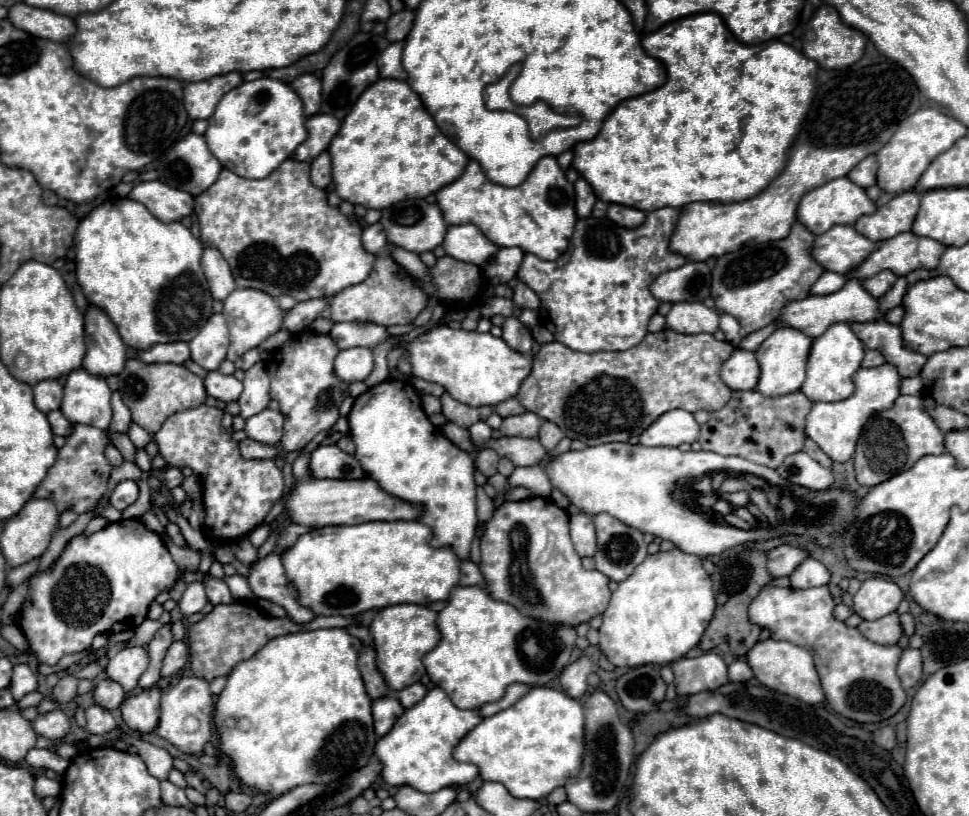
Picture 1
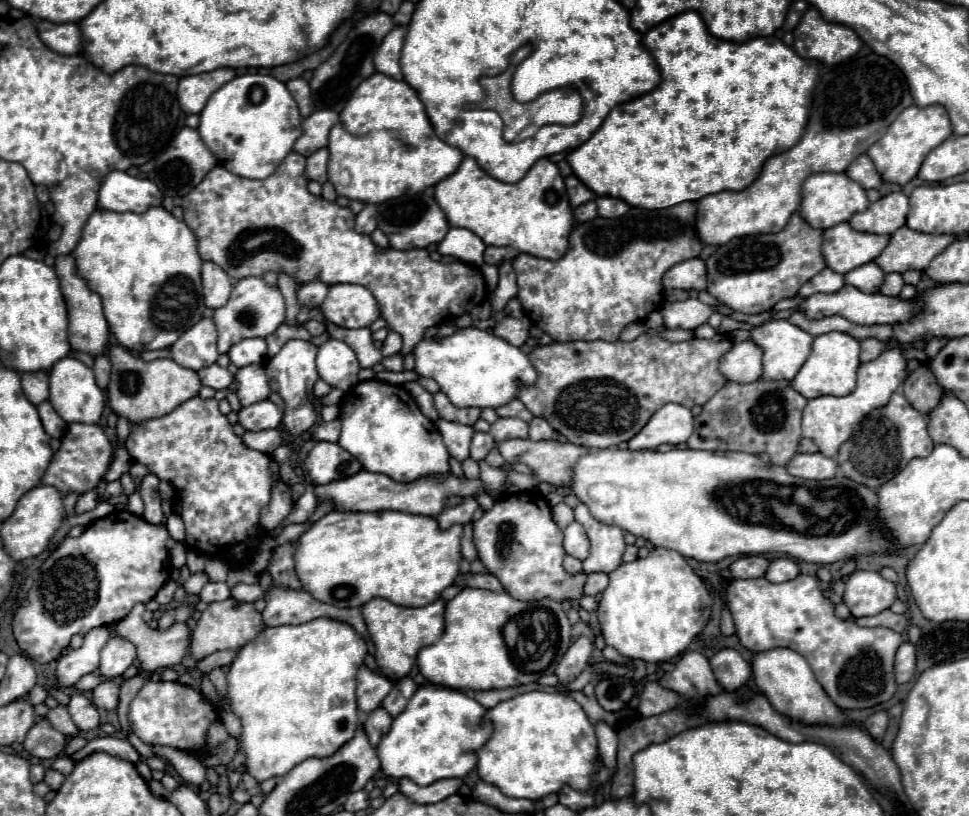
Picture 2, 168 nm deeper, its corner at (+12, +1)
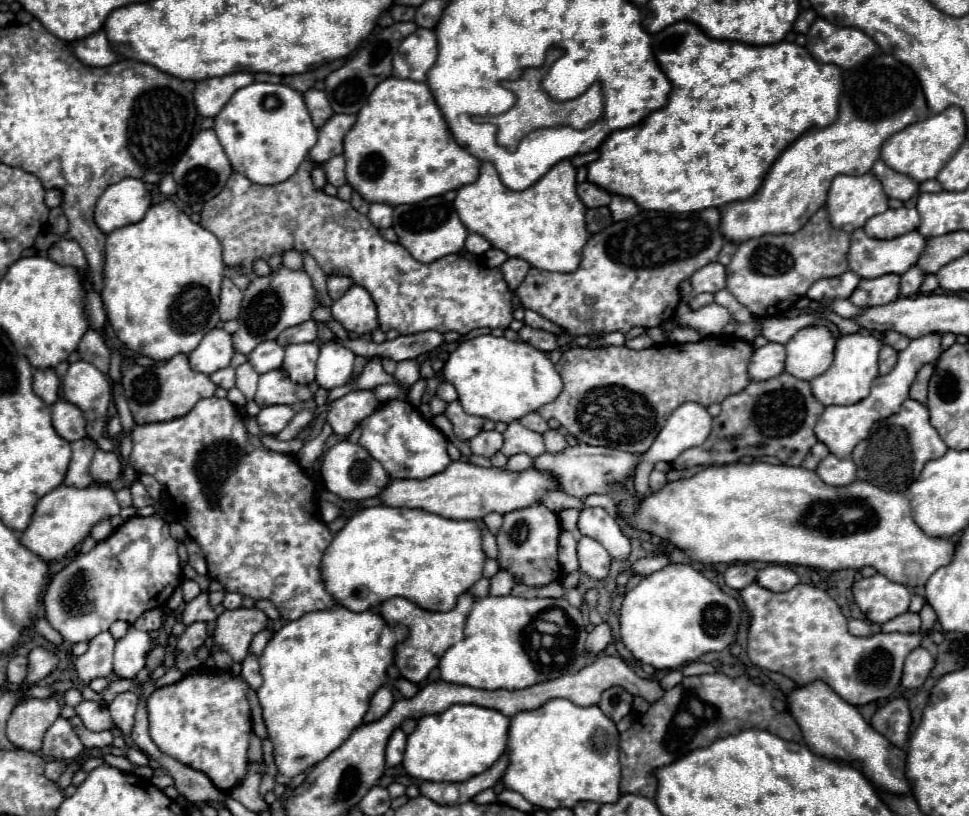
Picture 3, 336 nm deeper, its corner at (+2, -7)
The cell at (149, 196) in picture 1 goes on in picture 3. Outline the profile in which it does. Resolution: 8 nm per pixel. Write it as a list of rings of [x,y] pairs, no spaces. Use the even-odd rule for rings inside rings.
[[[127,178],[111,184],[101,194],[93,218],[103,234],[111,234],[117,228],[139,222],[149,206],[151,194],[147,192],[143,180]]]

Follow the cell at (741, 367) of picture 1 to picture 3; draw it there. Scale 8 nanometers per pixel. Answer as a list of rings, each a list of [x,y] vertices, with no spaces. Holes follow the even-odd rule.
[[[767,342],[763,348],[755,350],[749,364],[749,376],[753,380],[769,380],[785,370],[785,346],[777,342]]]

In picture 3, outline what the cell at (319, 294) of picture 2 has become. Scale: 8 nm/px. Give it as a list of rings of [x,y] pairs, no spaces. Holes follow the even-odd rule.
[[[329,276],[327,280],[327,292],[331,296],[331,300],[337,300],[339,296],[343,296],[347,292],[347,288],[353,286],[353,280],[349,276]]]

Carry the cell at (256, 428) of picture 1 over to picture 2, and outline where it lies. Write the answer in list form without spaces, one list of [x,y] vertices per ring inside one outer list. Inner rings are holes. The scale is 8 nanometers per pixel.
[[[269,400],[257,402],[257,404],[251,404],[249,408],[241,408],[239,424],[247,432],[271,430],[271,428],[277,428],[281,424],[281,410]]]

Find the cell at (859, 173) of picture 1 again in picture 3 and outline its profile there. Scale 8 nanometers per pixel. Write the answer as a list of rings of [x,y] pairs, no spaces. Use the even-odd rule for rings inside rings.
[[[877,160],[877,164],[873,166],[871,172],[875,172],[875,176],[879,176],[879,180],[883,180],[883,190],[887,192],[889,198],[897,198],[897,200],[905,202],[919,192],[919,182],[915,182],[913,178],[909,178],[905,174],[891,170],[881,160]]]

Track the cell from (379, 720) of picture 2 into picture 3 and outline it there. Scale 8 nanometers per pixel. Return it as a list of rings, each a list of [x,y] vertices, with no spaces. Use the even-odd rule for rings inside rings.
[[[401,728],[391,734],[389,744],[387,744],[387,766],[399,766],[401,764],[403,752],[405,752],[405,742],[407,742],[407,736]]]

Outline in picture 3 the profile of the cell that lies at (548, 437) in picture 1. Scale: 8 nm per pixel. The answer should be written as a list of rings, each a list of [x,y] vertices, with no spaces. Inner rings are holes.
[[[549,430],[543,434],[543,438],[545,438],[545,446],[547,446],[549,454],[559,454],[569,446],[567,438],[559,430]]]

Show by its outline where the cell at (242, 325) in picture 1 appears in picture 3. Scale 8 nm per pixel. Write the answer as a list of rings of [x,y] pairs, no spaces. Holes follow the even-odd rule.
[[[281,266],[279,270],[273,270],[267,276],[257,276],[245,290],[243,310],[239,318],[239,332],[233,336],[235,350],[249,354],[257,344],[265,340],[275,340],[275,336],[285,328],[311,320],[313,310],[319,304],[321,298],[317,296],[313,280],[305,270],[289,270],[287,266]]]

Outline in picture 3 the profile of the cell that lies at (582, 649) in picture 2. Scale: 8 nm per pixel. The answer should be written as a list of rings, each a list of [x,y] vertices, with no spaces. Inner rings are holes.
[[[601,622],[601,624],[597,624],[597,626],[589,632],[585,646],[587,646],[587,650],[591,650],[591,652],[601,652],[601,650],[607,648],[607,644],[611,642],[611,638],[613,638],[613,634],[611,634],[609,622]]]

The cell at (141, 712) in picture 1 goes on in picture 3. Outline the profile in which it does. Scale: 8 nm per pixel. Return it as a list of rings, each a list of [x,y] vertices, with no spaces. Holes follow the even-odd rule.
[[[197,668],[193,674],[185,674],[179,682],[163,688],[155,688],[153,694],[147,698],[147,710],[149,710],[149,734],[151,740],[163,750],[167,756],[179,760],[181,764],[187,764],[195,770],[205,772],[211,782],[223,790],[229,792],[237,784],[241,784],[247,778],[249,772],[249,738],[251,738],[251,706],[247,700],[249,684],[241,678],[231,674],[231,670],[211,670],[211,668]]]

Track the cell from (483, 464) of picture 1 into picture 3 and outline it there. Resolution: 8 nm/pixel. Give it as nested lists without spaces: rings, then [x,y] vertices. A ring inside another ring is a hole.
[[[483,430],[475,438],[469,440],[469,446],[471,446],[473,454],[481,454],[485,458],[491,458],[503,446],[503,436],[497,430],[491,430],[491,432]]]

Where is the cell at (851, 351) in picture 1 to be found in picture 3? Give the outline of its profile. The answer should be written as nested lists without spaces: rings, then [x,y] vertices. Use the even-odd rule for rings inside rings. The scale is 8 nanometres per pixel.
[[[873,334],[841,336],[835,346],[835,360],[833,360],[831,368],[825,374],[811,380],[813,396],[825,406],[829,406],[829,404],[857,404],[859,400],[863,400],[869,394],[871,382],[879,374],[877,360],[879,360],[881,346],[883,346],[883,342],[879,338],[875,338]]]

